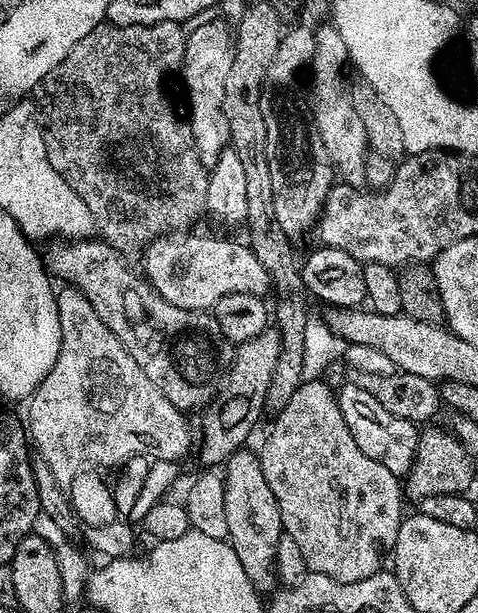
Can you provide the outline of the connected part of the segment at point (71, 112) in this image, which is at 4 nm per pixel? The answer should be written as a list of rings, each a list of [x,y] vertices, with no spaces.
[[[155,22],[145,26],[114,26],[111,24],[101,24],[95,26],[90,33],[82,36],[74,48],[54,68],[45,78],[40,81],[38,87],[38,106],[42,111],[42,125],[46,131],[48,140],[48,159],[50,164],[64,177],[66,184],[86,200],[90,212],[94,216],[96,234],[109,246],[113,246],[119,254],[131,256],[139,255],[147,247],[149,242],[155,242],[157,238],[162,238],[167,234],[177,232],[188,232],[193,229],[196,217],[206,210],[206,188],[208,187],[209,167],[198,156],[192,129],[188,127],[187,121],[183,117],[176,115],[176,110],[170,103],[164,102],[164,97],[168,94],[168,81],[172,78],[172,73],[179,71],[184,64],[184,39],[183,28],[178,22]]]

